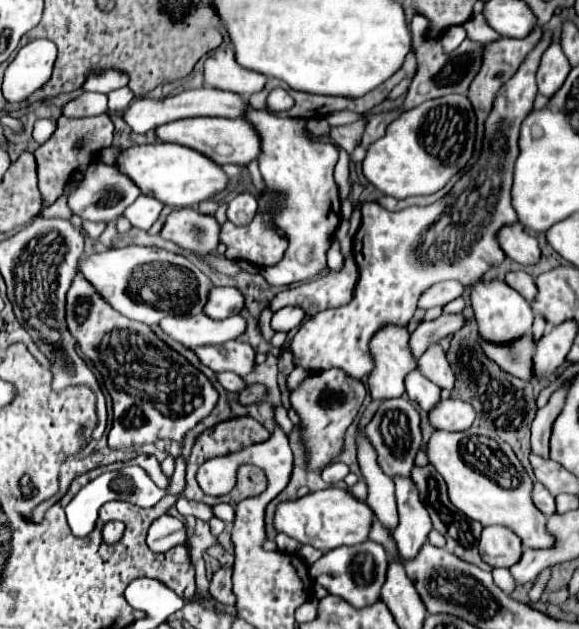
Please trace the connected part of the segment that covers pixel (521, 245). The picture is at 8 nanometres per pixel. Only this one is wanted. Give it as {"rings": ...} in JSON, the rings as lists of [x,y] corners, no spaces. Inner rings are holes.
{"rings":[[[519,222],[509,224],[509,226],[501,226],[501,230],[497,232],[497,242],[499,242],[501,250],[513,262],[517,262],[521,266],[537,264],[537,260],[541,256],[537,240],[533,236],[529,236]]]}

